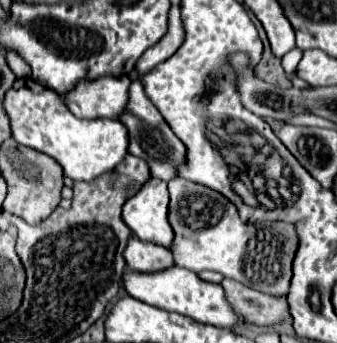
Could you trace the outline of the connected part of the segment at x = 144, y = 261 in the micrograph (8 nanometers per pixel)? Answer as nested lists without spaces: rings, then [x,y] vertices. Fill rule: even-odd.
[[[130,238],[130,244],[126,246],[126,264],[130,270],[134,272],[162,272],[166,268],[174,266],[174,258],[172,252],[158,246],[158,244],[150,244],[150,242],[142,242],[138,238]]]

